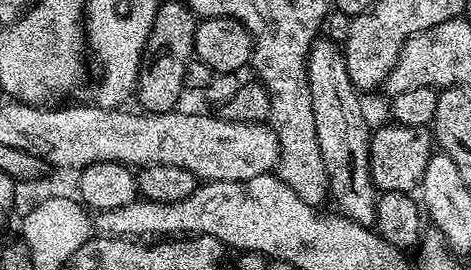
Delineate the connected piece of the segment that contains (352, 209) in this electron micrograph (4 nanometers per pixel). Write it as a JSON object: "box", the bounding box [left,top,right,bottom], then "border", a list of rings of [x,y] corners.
{"box":[308,36,378,227],"border":[[[325,36],[317,37],[308,53],[308,83],[310,96],[314,104],[314,128],[318,132],[318,148],[322,152],[324,167],[328,173],[328,188],[331,201],[336,201],[335,209],[339,213],[356,221],[360,225],[375,227],[376,199],[378,191],[370,176],[370,140],[372,130],[368,126],[368,118],[364,115],[364,106],[360,103],[361,95],[356,85],[350,80],[350,72],[346,72],[344,51]]]}

